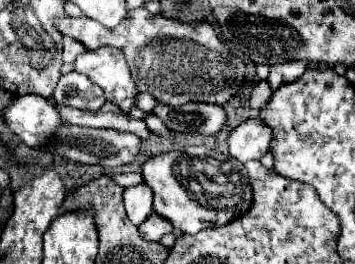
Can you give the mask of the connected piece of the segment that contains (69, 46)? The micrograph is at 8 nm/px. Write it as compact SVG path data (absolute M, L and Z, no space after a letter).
M63 39L63 63L73 63L79 53L83 53L85 47L79 45L75 39Z

